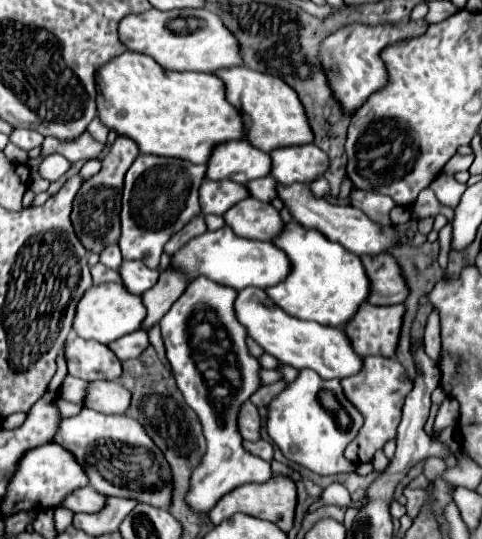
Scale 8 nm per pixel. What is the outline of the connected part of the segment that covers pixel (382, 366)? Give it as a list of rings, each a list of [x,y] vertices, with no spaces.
[[[367,357],[367,359],[363,359],[363,373],[343,379],[341,387],[343,387],[345,397],[355,405],[355,409],[359,409],[359,413],[365,419],[363,429],[359,429],[355,441],[351,441],[351,445],[347,445],[345,457],[353,465],[369,463],[369,461],[373,461],[375,451],[383,449],[383,445],[387,441],[395,439],[395,435],[397,435],[397,425],[401,421],[401,407],[403,407],[407,393],[411,391],[409,373],[397,359]]]

